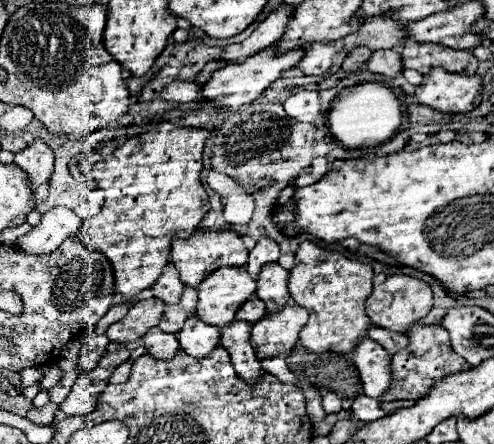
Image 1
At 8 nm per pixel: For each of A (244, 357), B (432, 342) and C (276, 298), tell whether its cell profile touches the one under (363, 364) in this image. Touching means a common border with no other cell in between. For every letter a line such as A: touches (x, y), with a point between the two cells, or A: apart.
A: apart
B: touches (392, 377)
C: apart

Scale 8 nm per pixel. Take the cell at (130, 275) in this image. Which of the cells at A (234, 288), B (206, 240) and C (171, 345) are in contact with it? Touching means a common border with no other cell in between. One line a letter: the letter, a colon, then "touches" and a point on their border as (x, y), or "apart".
A: apart
B: touches (179, 237)
C: apart

